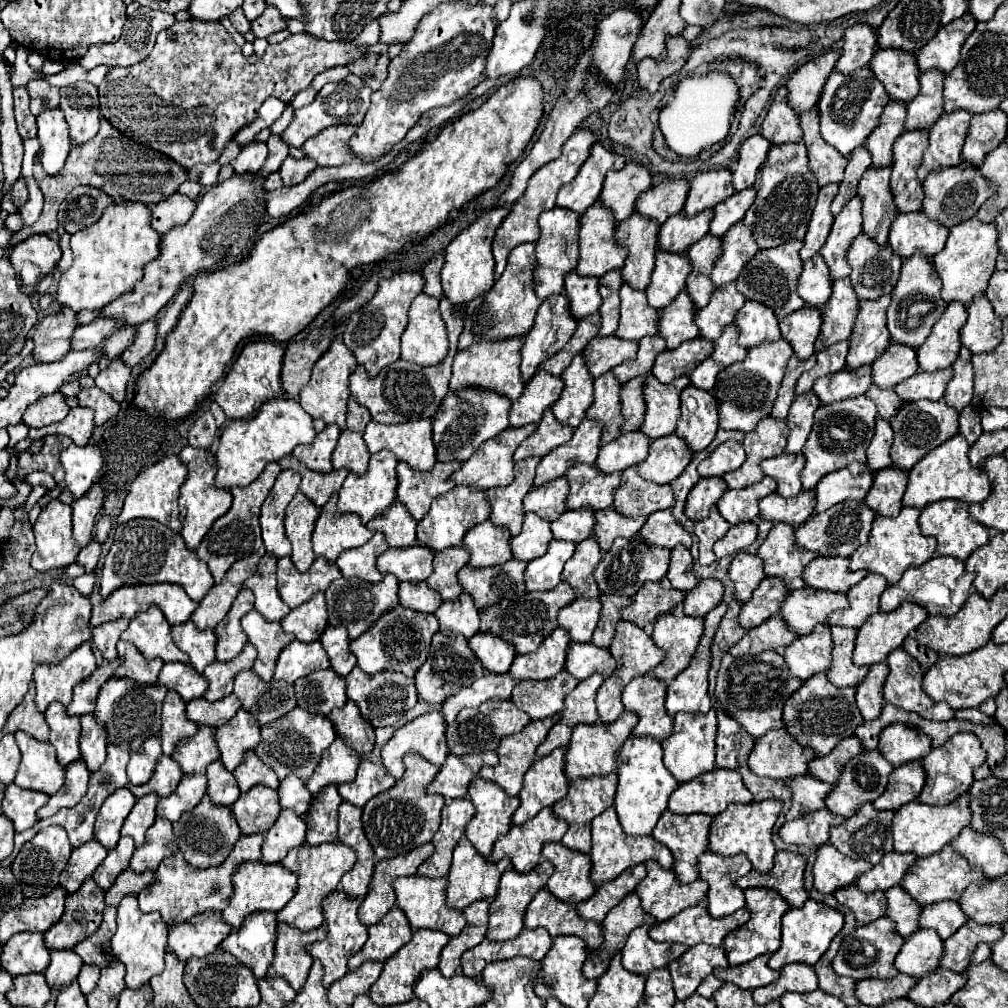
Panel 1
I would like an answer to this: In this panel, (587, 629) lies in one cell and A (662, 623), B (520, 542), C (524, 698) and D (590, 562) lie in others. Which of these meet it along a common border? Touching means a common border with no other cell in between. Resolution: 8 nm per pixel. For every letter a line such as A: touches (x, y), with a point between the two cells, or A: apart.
A: apart
B: apart
C: apart
D: touches (588, 597)

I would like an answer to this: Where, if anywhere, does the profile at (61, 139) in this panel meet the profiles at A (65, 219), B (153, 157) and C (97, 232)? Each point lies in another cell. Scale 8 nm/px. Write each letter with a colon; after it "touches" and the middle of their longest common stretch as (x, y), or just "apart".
A: apart
B: touches (61, 169)
C: apart

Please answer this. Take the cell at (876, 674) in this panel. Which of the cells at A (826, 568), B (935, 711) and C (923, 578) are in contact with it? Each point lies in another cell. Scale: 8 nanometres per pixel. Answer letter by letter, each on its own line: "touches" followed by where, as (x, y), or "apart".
A: apart
B: touches (884, 681)
C: apart

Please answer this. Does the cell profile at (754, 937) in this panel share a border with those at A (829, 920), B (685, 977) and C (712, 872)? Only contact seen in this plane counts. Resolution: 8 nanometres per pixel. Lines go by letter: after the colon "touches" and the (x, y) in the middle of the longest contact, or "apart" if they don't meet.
A: touches (780, 932)
B: touches (725, 954)
C: touches (744, 897)

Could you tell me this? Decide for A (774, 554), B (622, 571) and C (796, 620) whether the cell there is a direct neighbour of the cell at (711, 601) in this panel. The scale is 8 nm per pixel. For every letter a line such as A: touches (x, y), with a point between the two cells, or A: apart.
A: apart
B: apart
C: apart

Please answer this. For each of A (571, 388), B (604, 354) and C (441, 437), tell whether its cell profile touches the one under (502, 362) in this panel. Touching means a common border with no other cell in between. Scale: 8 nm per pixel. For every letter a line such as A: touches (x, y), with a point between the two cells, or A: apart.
A: apart
B: apart
C: touches (483, 388)

